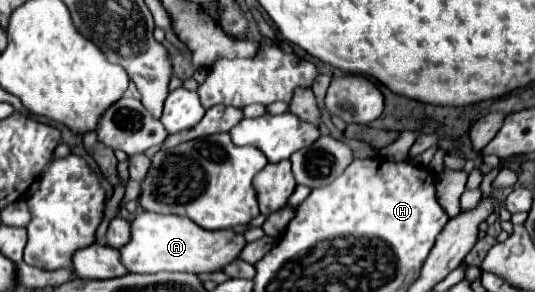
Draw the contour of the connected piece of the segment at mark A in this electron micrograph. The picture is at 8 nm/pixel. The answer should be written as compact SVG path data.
M154 212L136 214L136 218L132 220L132 236L130 236L130 224L124 218L120 216L112 218L106 230L106 242L108 246L118 248L120 262L128 272L146 272L146 274L156 274L156 272L200 274L200 272L222 270L228 262L238 258L240 250L246 244L244 236L234 234L232 230L208 232L198 224L192 224L192 220L184 216L160 216Z

